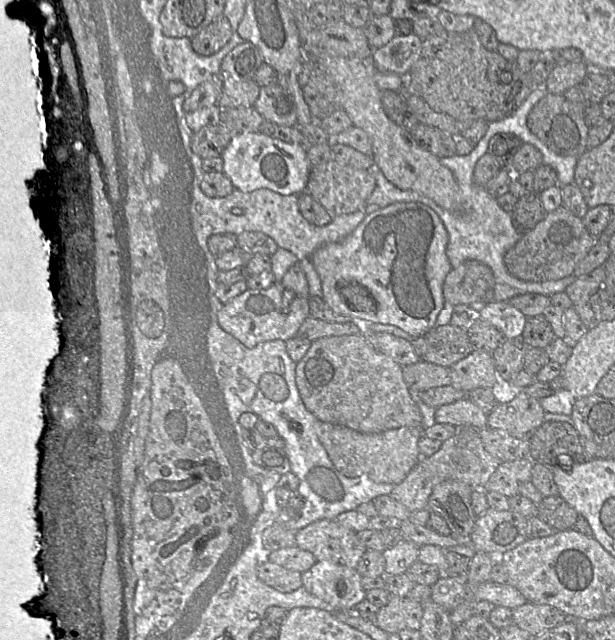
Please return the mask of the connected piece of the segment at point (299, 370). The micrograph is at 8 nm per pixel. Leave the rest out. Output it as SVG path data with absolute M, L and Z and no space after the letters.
M363 334L311 342L305 356L296 363L296 386L304 406L319 421L362 433L422 427L422 414L410 396L403 367L375 349Z

